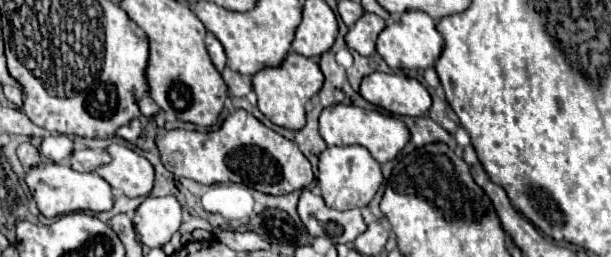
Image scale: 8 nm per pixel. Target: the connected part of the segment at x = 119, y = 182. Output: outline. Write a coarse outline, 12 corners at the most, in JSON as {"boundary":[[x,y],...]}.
{"boundary":[[110,144],[110,164],[96,168],[128,198],[148,196],[152,164],[120,144]]}

